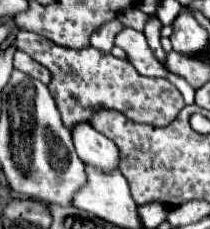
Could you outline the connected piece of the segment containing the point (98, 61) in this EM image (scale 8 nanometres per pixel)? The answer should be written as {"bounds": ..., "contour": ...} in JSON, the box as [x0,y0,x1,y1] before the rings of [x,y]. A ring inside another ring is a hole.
{"bounds":[16,31,184,127],"contour":[[[20,31],[16,37],[16,49],[28,53],[52,73],[48,89],[66,125],[88,121],[90,115],[98,109],[118,109],[132,121],[142,121],[154,127],[166,127],[176,119],[176,115],[184,107],[180,91],[168,79],[142,77],[134,71],[134,67],[130,67],[130,63],[120,61],[112,55],[104,55],[94,47],[86,47],[84,51],[70,51],[38,33]]]}

